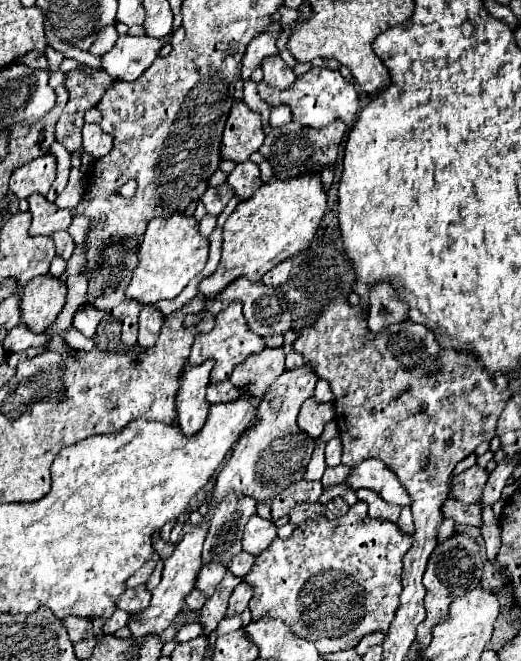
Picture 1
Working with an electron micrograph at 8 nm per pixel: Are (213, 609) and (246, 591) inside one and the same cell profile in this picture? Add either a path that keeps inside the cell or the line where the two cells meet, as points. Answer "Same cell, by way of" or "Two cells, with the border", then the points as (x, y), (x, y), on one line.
Two cells, with the border (226, 616), (228, 611), (229, 599), (231, 598), (231, 595), (233, 594), (235, 587), (239, 585), (241, 581), (244, 580)

